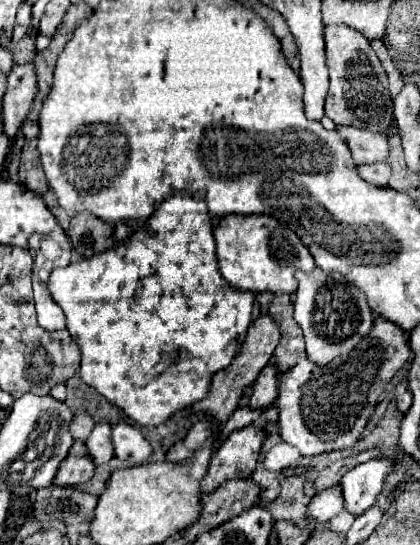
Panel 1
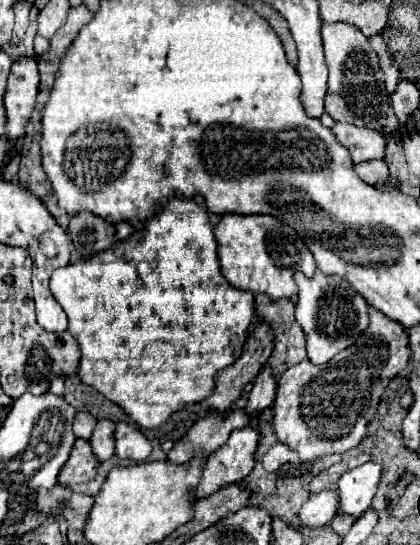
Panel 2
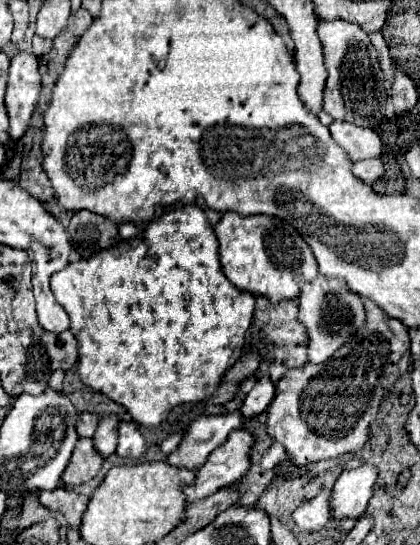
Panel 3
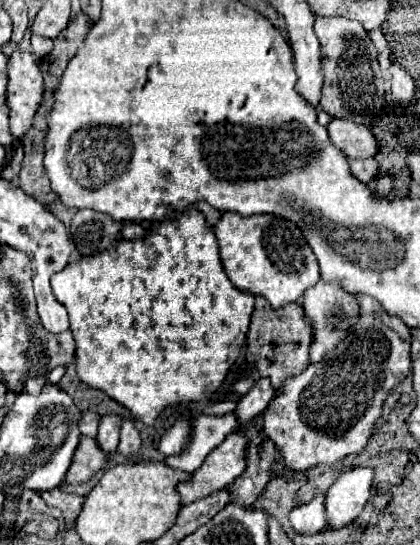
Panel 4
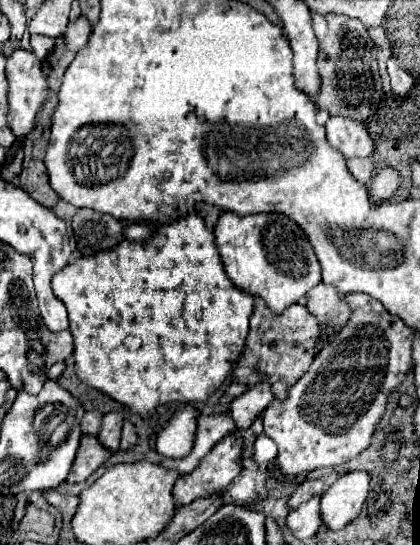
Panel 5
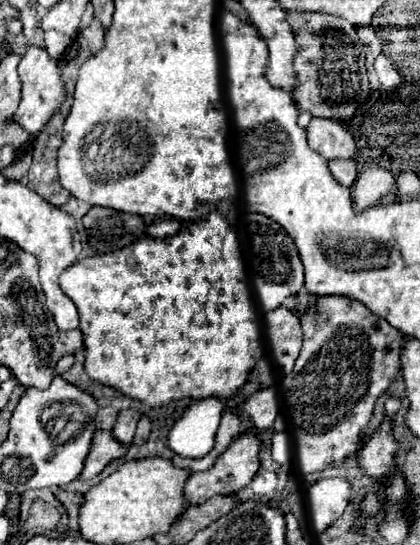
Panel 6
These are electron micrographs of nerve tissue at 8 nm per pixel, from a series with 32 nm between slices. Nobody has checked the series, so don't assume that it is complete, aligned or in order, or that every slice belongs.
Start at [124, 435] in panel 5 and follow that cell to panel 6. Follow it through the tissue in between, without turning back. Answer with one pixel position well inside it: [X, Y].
[144, 424]

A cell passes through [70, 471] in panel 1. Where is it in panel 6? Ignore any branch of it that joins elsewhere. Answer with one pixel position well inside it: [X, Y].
[104, 450]

